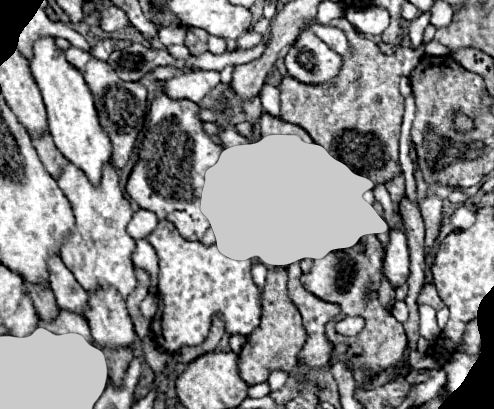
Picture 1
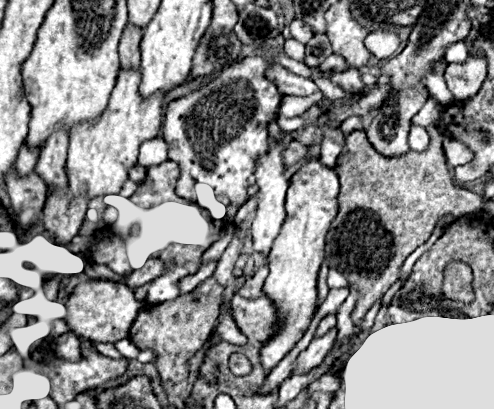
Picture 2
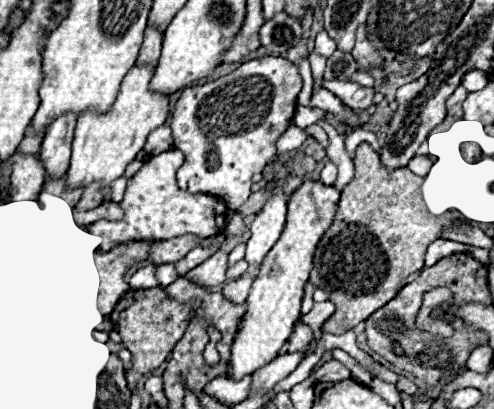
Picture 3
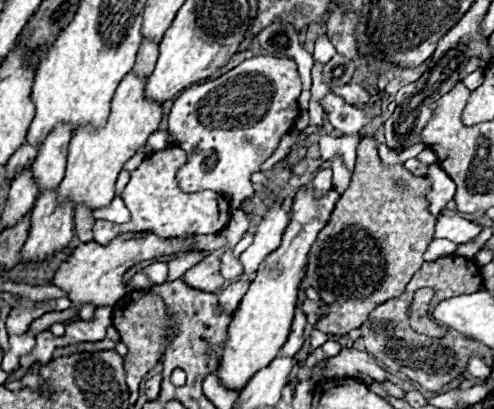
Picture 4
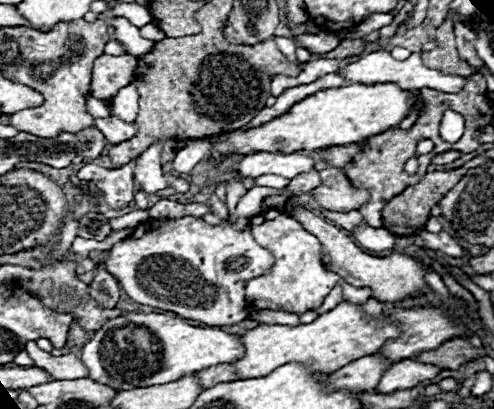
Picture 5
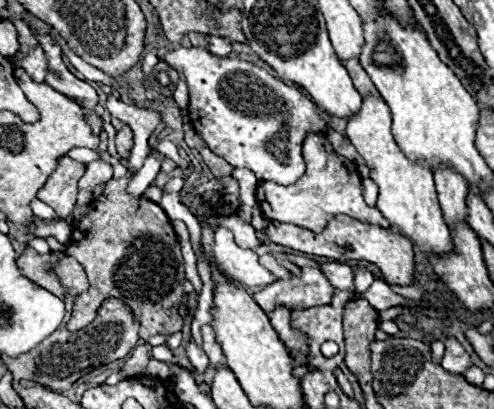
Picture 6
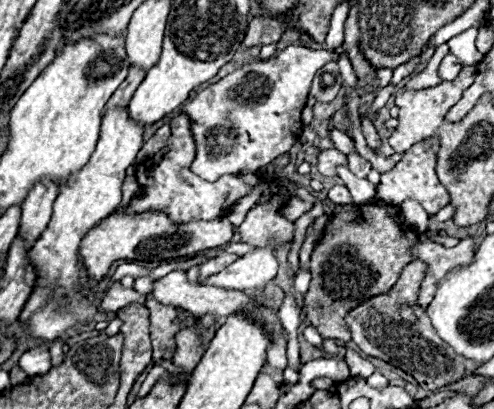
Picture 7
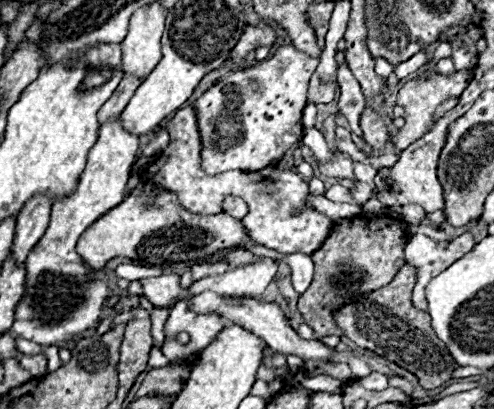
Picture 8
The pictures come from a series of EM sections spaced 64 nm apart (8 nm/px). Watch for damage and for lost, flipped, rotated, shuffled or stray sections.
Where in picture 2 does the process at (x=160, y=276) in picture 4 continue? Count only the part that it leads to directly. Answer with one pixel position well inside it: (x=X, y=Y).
(x=185, y=286)

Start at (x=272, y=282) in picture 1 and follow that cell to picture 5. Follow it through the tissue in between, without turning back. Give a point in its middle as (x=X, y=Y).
(x=408, y=213)

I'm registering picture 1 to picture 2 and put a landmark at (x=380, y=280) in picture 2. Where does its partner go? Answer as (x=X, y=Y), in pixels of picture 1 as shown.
(x=396, y=172)

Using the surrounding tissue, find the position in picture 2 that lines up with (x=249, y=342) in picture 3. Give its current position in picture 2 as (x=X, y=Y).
(x=270, y=340)

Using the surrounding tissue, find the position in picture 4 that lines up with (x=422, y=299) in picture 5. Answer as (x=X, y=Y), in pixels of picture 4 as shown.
(x=60, y=273)

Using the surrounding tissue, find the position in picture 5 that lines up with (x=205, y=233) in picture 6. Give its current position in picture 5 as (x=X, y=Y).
(x=241, y=155)

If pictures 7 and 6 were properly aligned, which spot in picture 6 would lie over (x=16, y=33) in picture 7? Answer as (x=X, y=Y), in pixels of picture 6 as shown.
(x=477, y=33)

